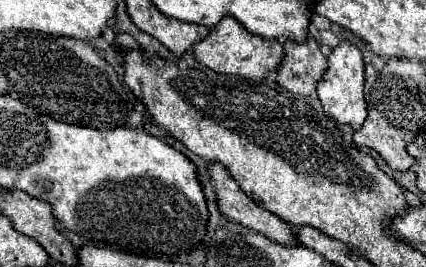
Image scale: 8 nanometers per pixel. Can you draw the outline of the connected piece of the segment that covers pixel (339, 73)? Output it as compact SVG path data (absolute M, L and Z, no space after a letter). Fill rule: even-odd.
M342 41L336 49L332 49L328 57L328 69L316 85L316 93L318 93L318 99L322 101L324 113L334 117L340 123L348 123L354 129L358 129L366 119L366 101L364 101L362 87L364 87L362 53L350 41Z

